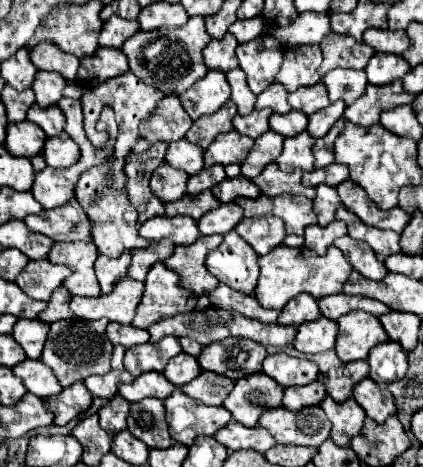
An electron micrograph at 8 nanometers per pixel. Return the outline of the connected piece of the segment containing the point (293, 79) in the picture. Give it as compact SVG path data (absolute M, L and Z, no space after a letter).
M317 44L291 46L285 50L283 64L275 76L275 82L283 84L287 92L295 92L303 86L315 86L321 80L321 76L317 74L319 64L321 64L321 50Z

